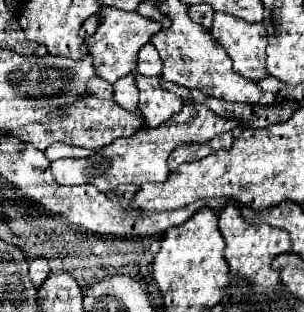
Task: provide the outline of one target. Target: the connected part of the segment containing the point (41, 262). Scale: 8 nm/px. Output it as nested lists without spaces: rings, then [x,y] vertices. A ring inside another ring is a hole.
[[[37,256],[29,262],[29,278],[35,284],[35,288],[39,288],[39,284],[49,276],[49,258],[45,256]]]

